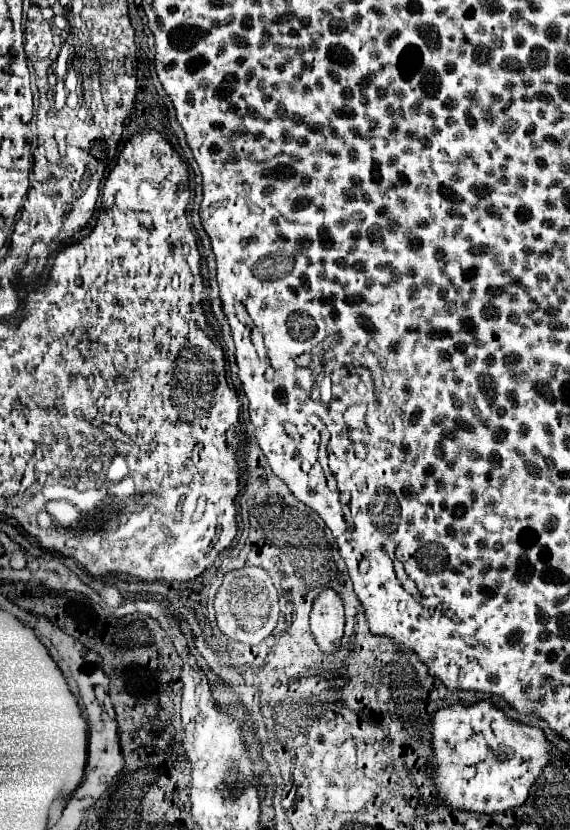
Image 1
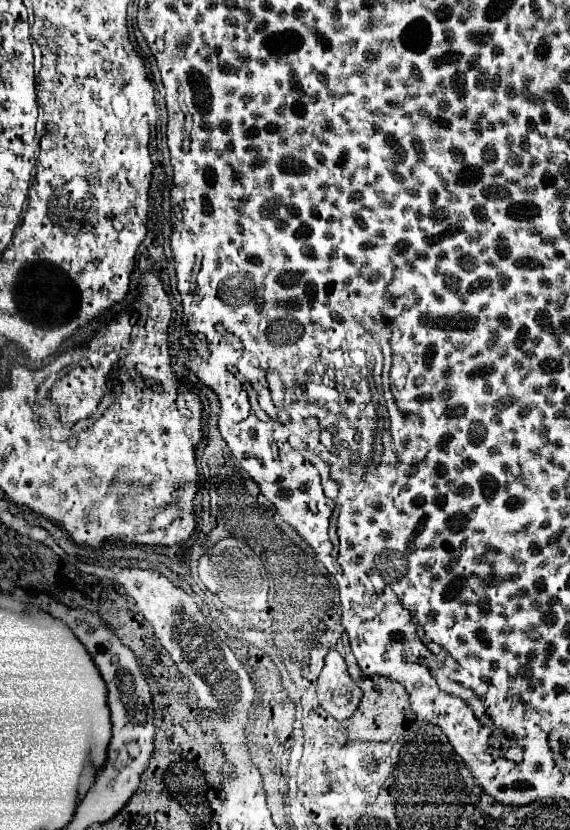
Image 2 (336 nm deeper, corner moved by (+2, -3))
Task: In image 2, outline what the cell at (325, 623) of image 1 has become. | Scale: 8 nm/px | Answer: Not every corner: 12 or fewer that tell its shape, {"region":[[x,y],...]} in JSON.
{"region":[[337,651],[317,679],[319,705],[337,721],[359,707],[361,689]]}

